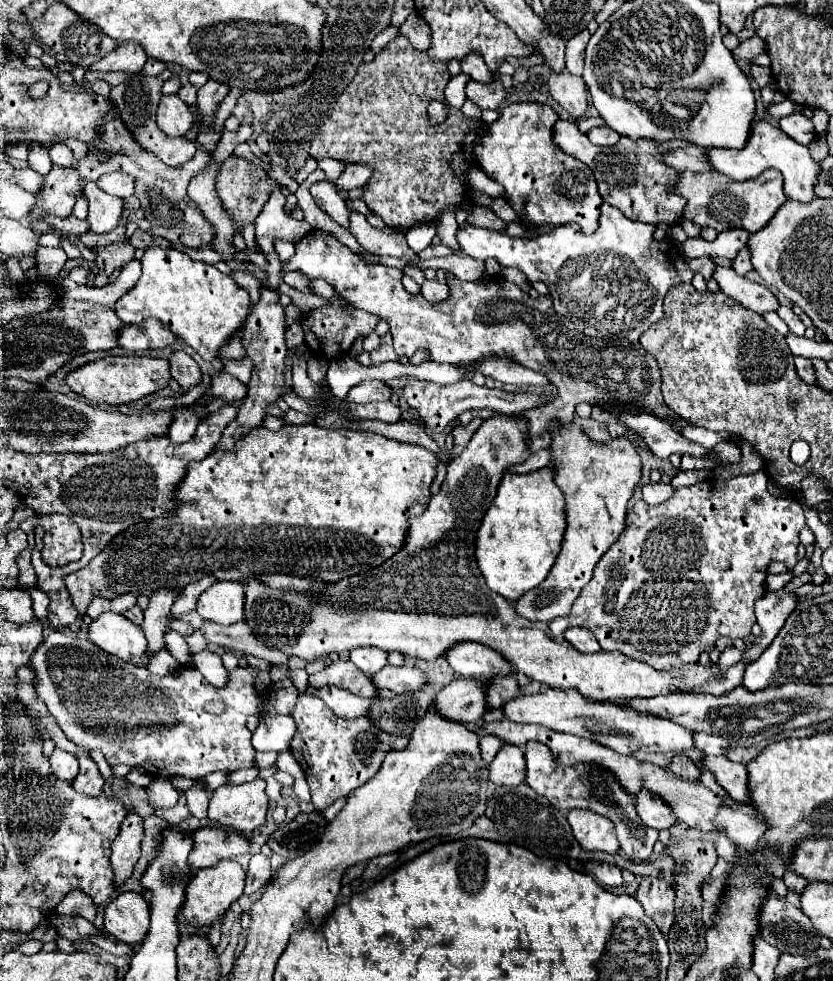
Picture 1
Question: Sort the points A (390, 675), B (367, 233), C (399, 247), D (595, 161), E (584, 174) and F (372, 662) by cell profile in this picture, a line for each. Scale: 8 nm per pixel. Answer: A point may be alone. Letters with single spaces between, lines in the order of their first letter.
A
B C
D
E
F

